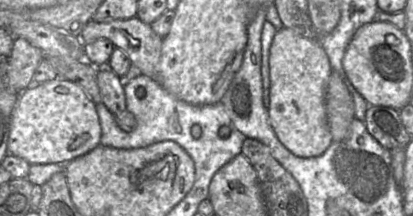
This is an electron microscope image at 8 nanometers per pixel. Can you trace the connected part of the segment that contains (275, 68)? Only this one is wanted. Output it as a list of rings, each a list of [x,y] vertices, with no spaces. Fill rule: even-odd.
[[[286,27],[276,31],[269,50],[270,102],[267,111],[277,138],[295,156],[320,156],[333,142],[325,106],[332,71],[317,38],[307,39]]]

